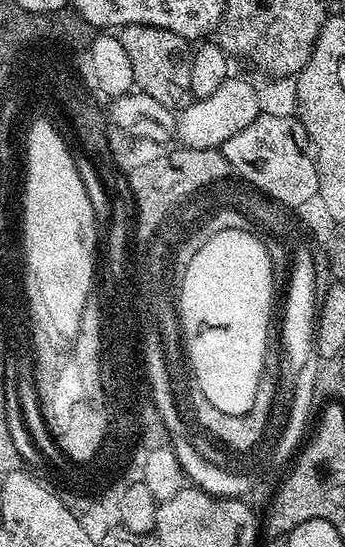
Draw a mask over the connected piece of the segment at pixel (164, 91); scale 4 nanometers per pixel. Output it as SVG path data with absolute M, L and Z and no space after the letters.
M123 25L116 36L124 43L124 52L132 62L132 75L137 92L152 95L156 103L164 103L172 111L181 111L192 100L192 45L176 31L164 31L151 25Z

